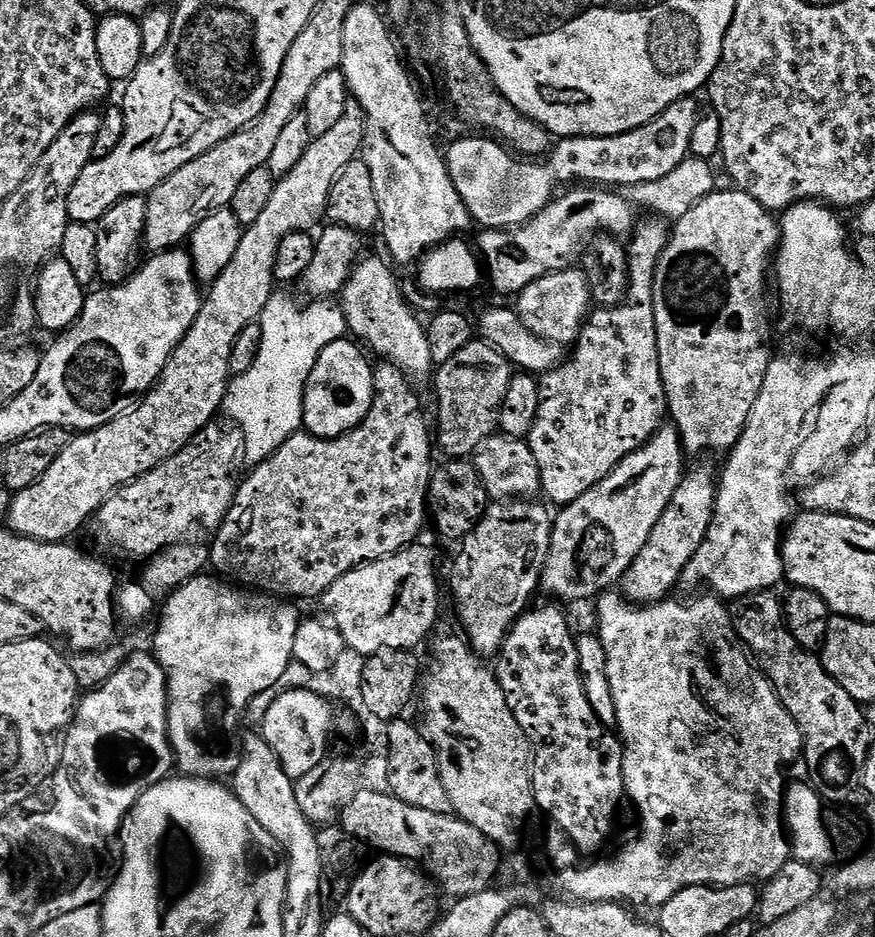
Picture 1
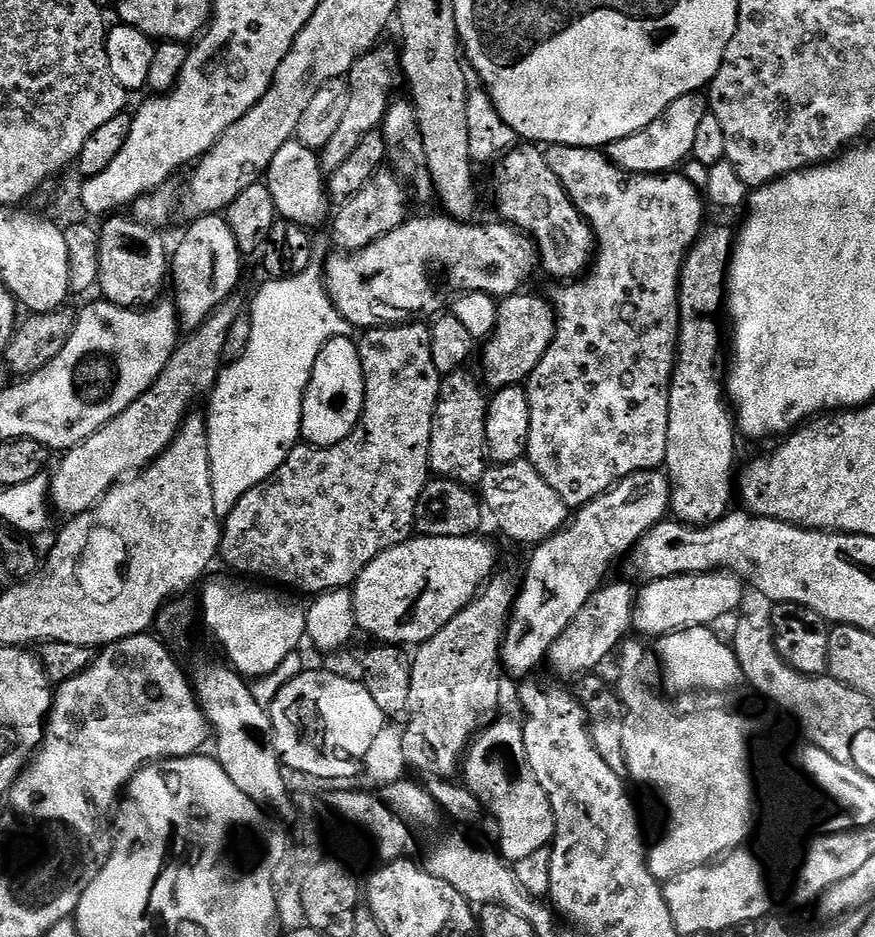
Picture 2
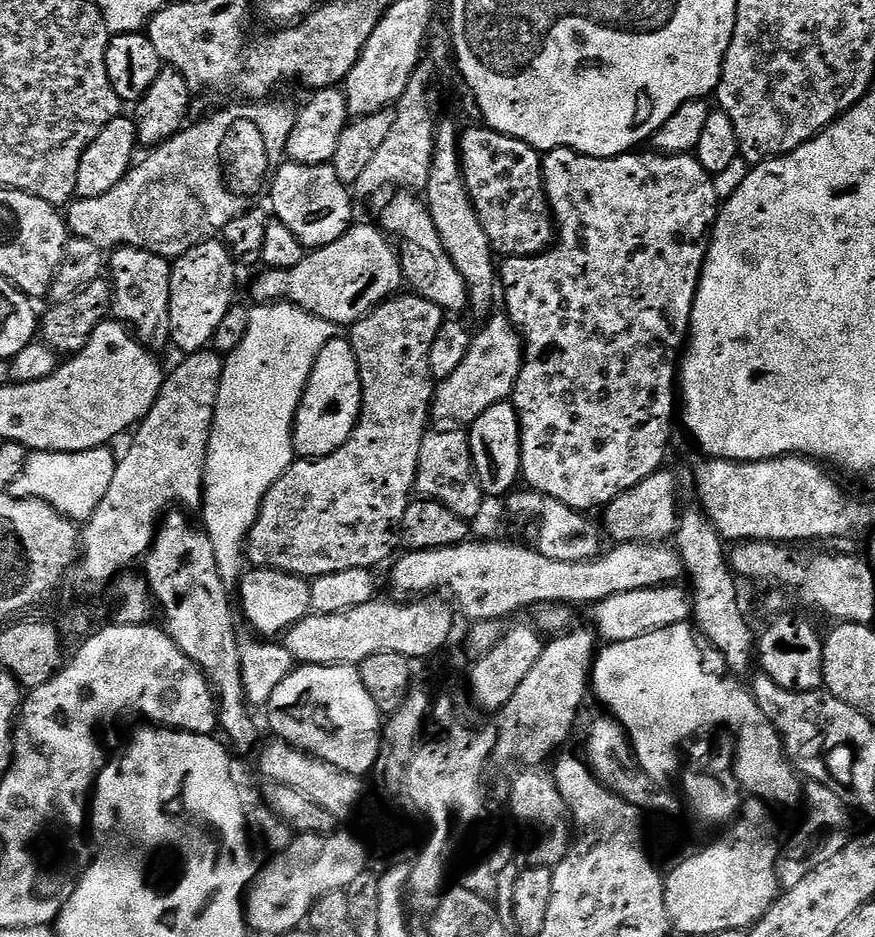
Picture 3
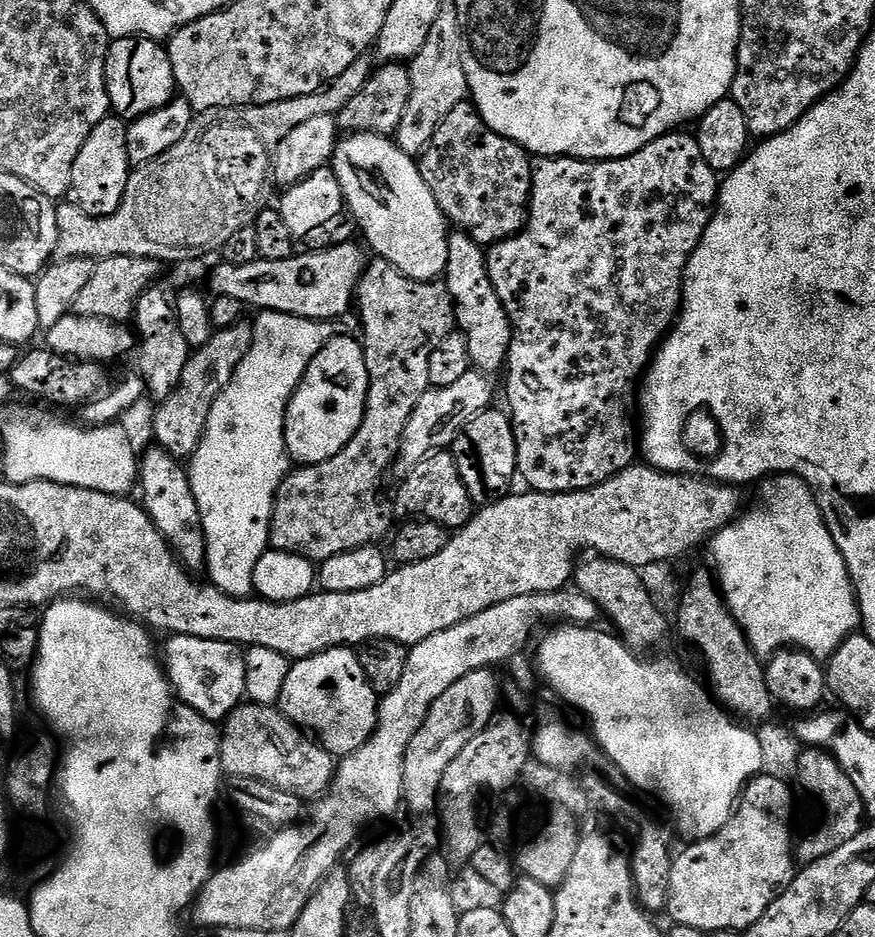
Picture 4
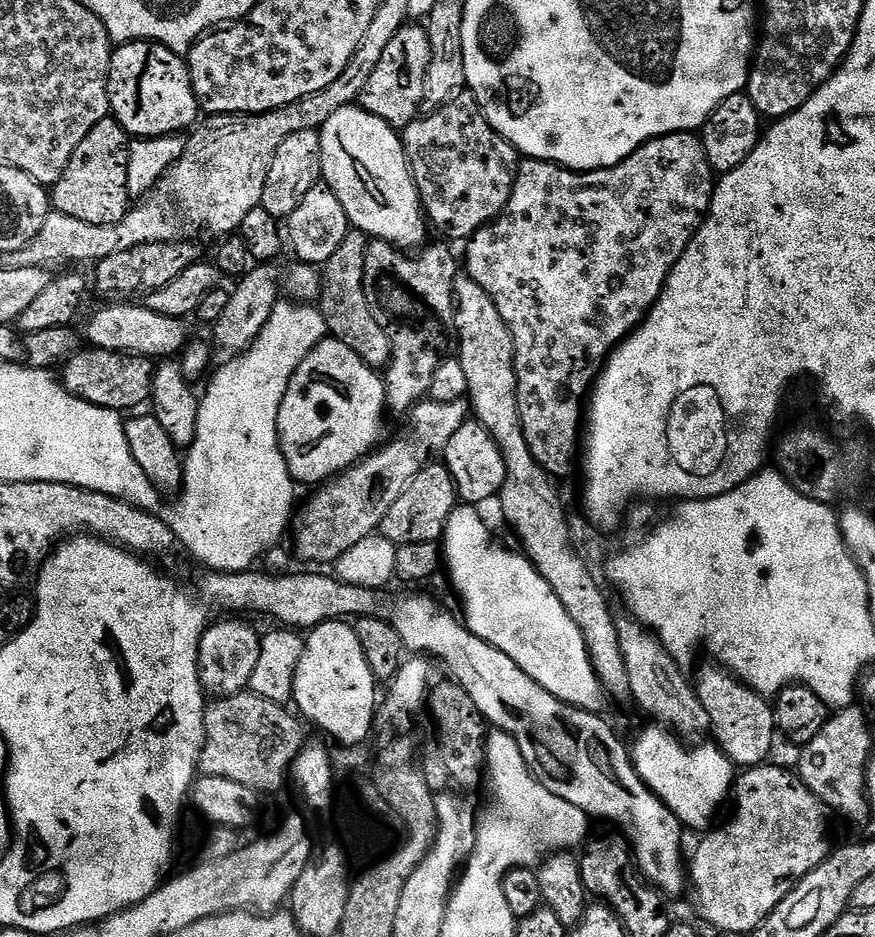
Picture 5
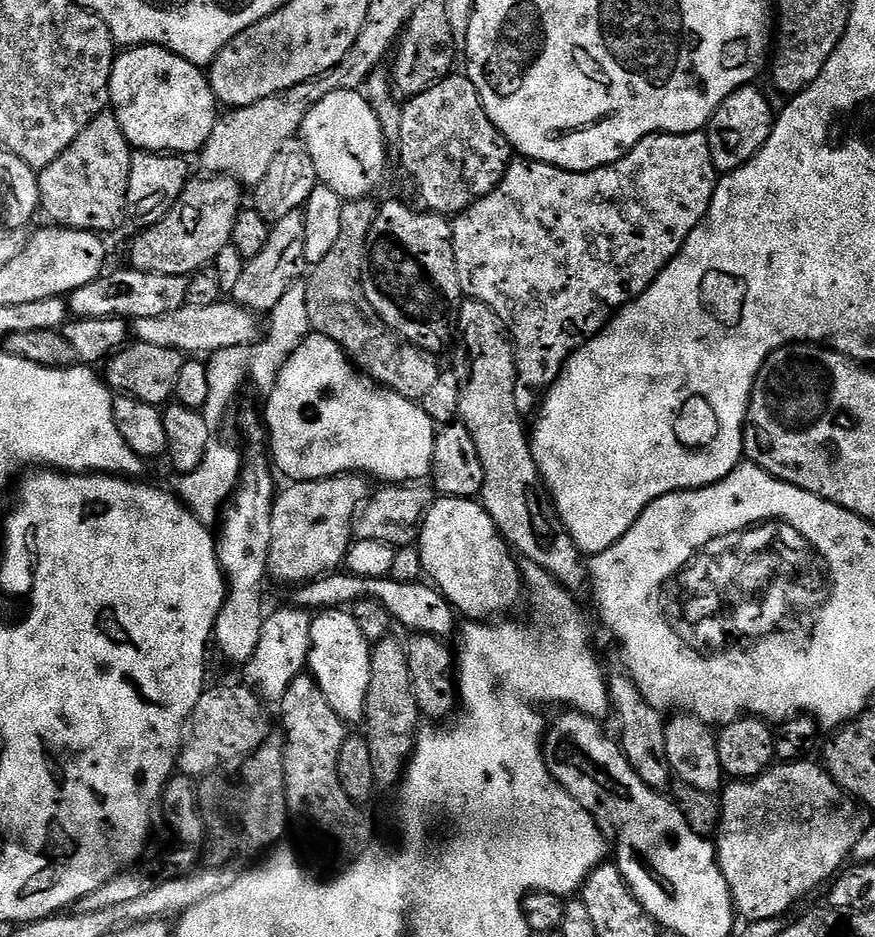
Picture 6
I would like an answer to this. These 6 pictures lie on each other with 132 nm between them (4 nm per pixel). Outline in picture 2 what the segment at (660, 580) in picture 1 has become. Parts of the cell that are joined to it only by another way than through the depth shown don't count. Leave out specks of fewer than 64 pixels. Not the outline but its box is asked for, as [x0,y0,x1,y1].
[546,584,636,681]

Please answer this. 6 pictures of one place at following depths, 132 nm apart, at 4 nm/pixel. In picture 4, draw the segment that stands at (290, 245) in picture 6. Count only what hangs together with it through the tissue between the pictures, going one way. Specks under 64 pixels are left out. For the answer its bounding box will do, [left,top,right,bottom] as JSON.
[152,322,252,458]

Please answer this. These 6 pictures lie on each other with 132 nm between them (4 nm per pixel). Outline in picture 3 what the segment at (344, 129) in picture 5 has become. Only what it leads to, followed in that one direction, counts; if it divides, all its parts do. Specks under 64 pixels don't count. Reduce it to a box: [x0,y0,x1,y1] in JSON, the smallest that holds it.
[380,192,469,314]

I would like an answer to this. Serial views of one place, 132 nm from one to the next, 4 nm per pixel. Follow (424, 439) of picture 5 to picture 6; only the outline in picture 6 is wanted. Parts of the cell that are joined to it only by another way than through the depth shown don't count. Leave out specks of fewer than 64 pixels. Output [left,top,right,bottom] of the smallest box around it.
[268,474,370,586]

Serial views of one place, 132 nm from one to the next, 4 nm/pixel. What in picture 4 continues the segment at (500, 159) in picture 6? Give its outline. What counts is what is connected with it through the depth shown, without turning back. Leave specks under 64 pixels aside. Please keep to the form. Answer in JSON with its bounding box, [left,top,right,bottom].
[419,102,534,246]

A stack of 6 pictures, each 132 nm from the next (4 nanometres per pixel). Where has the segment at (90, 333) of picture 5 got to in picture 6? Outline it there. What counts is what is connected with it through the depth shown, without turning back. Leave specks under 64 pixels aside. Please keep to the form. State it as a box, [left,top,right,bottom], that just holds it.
[134,302,262,354]

